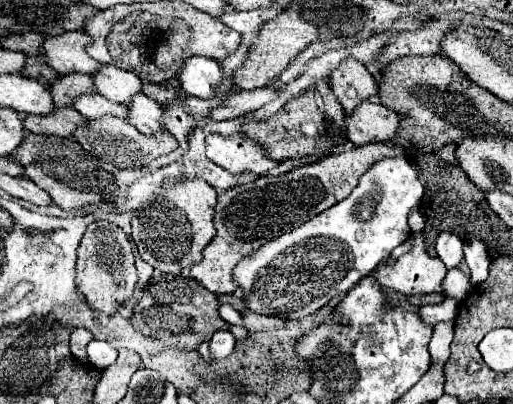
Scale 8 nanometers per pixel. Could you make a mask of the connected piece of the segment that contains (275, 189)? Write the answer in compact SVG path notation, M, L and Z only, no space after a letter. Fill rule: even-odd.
M370 143L370 145L358 147L354 151L342 153L342 155L330 155L316 163L302 165L302 167L282 173L278 177L258 177L252 183L238 185L238 187L218 195L218 203L214 207L216 237L204 249L202 263L194 265L190 269L192 279L202 283L208 291L212 291L216 295L232 293L236 289L236 285L232 283L232 267L244 255L252 253L254 249L268 243L270 239L310 221L318 213L330 209L338 201L346 199L352 193L352 189L358 185L358 179L378 159L392 157L392 155L406 157L406 151L398 145Z

